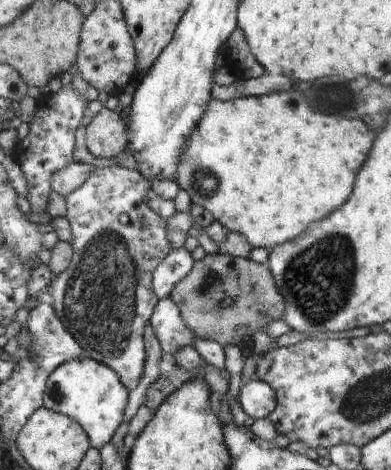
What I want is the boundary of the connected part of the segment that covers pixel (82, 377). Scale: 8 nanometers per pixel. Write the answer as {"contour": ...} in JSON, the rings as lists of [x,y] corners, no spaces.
{"contour":[[[84,356],[60,364],[46,382],[44,407],[74,419],[88,433],[91,448],[102,449],[120,427],[128,403],[128,393],[119,374],[110,366]]]}

